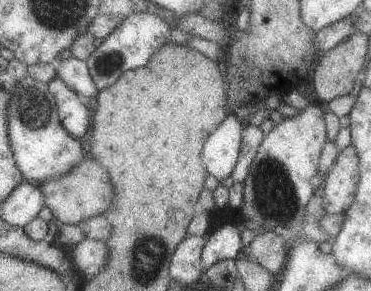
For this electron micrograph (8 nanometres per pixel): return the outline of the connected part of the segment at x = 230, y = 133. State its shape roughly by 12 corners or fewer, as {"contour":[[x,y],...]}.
{"contour":[[229,113],[204,141],[206,174],[218,182],[237,163],[245,125]]}

